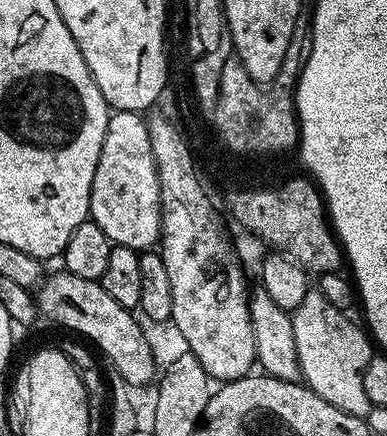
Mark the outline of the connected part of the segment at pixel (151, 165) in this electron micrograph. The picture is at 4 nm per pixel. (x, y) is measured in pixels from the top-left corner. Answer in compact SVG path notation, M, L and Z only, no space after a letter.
M114 111L107 122L107 134L103 138L103 150L95 166L95 178L91 182L89 215L107 234L113 244L122 244L128 248L149 250L161 238L161 187L159 174L155 166L155 154L151 154L151 138L146 117L139 112Z

